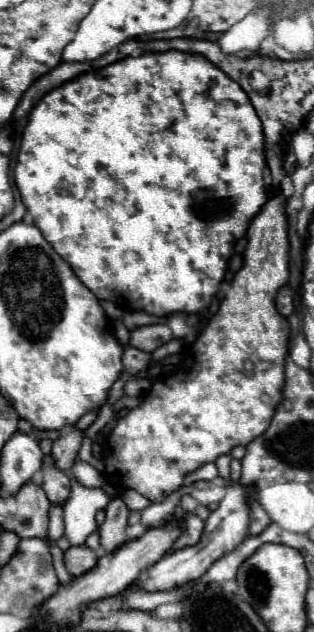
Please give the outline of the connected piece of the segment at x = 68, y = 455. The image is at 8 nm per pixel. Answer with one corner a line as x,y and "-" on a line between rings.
72,429
70,433
66,433
64,437
54,441
52,459
54,459
54,463
60,471
70,471
72,469
72,465
76,461
76,455
78,455
78,449
82,445
82,435
84,433

